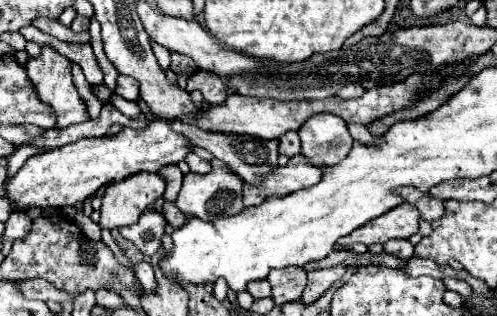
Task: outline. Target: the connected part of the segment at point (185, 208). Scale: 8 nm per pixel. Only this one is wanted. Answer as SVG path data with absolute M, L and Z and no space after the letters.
M215 168L209 174L189 172L189 174L183 176L183 186L181 186L179 196L175 200L175 206L181 212L189 214L189 216L197 216L201 220L213 222L217 218L233 216L233 214L237 214L237 212L243 210L243 204L241 204L241 198L243 198L241 188L243 188L243 180L239 180L239 176L229 174L225 170L219 170L219 168Z

